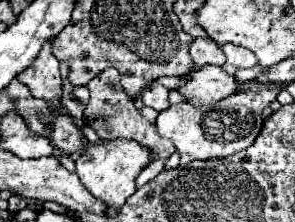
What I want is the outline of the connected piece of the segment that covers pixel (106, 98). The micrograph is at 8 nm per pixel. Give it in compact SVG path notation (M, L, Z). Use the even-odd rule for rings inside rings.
M113 67L103 69L95 79L91 79L87 83L87 89L89 89L91 97L85 107L85 123L91 129L95 129L95 133L101 139L125 139L125 137L135 139L137 143L143 143L143 147L147 147L151 151L151 155L155 155L155 159L163 159L175 151L173 143L169 139L159 139L157 129L139 115L137 107L133 105L133 99L123 91L119 73Z

